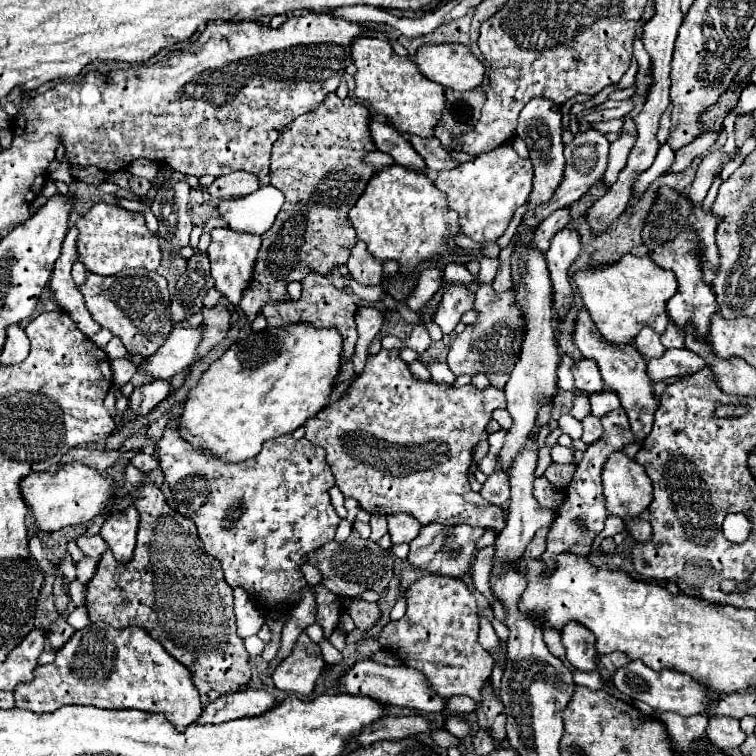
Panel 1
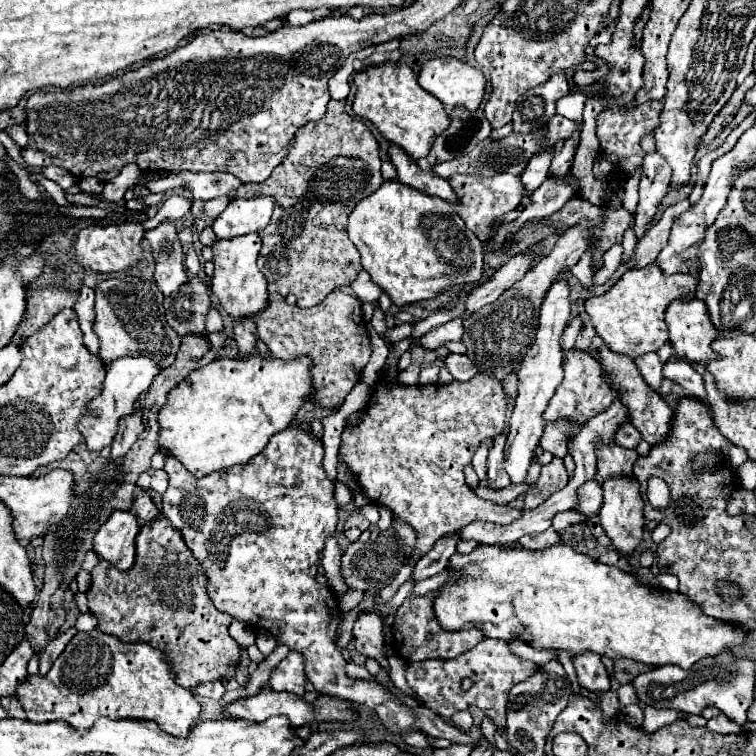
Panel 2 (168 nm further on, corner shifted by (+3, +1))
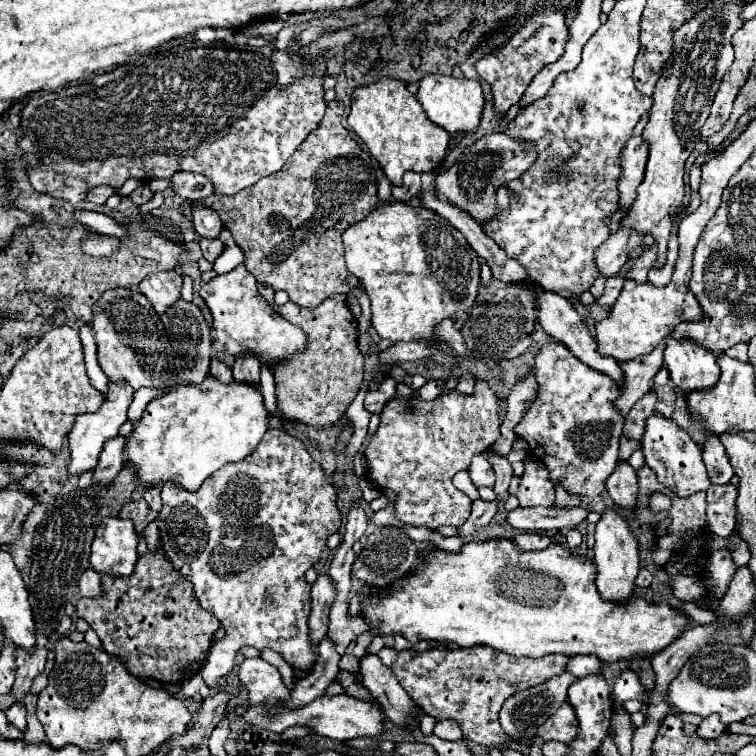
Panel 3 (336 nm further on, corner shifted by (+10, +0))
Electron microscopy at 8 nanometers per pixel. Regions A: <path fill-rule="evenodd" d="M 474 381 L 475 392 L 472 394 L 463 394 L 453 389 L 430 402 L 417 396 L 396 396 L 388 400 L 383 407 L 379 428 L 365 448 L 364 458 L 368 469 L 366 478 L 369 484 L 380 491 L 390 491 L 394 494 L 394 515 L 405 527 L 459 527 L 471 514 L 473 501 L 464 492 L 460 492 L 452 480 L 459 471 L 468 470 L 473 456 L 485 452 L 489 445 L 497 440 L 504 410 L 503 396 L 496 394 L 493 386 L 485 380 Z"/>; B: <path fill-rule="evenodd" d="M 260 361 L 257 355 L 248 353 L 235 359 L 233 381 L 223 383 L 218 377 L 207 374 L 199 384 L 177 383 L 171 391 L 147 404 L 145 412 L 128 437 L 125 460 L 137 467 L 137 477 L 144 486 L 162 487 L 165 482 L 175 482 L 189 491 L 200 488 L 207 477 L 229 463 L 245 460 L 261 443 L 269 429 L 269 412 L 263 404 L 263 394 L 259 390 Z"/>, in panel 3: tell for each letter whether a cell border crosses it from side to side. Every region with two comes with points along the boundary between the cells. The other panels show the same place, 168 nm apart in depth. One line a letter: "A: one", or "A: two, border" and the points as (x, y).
A: one
B: two, border (233, 379), (245, 381), (257, 385)

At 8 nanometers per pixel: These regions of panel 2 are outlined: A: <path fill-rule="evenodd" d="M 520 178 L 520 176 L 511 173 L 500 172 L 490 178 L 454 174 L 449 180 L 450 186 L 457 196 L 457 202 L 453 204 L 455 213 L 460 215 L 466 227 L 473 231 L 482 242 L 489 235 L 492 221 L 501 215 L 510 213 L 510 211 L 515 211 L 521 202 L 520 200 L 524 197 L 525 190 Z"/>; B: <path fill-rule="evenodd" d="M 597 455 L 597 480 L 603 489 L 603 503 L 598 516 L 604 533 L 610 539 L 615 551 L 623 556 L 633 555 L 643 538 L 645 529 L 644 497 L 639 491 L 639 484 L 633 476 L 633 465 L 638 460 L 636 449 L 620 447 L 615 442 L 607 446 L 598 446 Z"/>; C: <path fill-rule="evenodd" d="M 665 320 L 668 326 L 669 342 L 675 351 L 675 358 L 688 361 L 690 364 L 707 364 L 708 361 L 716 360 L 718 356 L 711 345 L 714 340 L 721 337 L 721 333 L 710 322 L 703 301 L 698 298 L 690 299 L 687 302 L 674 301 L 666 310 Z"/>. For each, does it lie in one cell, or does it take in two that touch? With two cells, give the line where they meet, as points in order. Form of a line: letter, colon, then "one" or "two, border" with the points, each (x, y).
A: one
B: two, border (633, 476), (617, 475), (601, 482)
C: one

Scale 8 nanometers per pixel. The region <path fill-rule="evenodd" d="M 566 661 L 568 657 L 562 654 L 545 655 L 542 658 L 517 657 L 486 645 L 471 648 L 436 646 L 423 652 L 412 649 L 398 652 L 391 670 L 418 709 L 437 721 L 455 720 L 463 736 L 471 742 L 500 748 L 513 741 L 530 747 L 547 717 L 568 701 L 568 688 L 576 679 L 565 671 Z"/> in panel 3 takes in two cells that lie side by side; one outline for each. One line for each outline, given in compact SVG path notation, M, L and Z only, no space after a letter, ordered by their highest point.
M486 645L472 646L471 648L452 648L436 646L423 652L403 650L398 652L396 662L392 665L393 675L407 695L413 700L418 709L433 716L437 721L446 719L459 723L465 738L486 747L504 747L510 742L510 736L505 735L498 719L499 711L507 697L514 692L537 686L549 680L549 677L562 674L565 671L568 657L562 654L545 655L542 658L517 657L500 652Z
M564 671L562 674L549 677L549 680L542 682L542 684L514 692L512 696L507 697L499 711L498 719L505 735L510 736L510 741L517 742L521 746L530 747L533 745L537 731L539 731L540 726L545 724L547 717L552 716L561 704L568 701L568 688L575 680L570 672Z

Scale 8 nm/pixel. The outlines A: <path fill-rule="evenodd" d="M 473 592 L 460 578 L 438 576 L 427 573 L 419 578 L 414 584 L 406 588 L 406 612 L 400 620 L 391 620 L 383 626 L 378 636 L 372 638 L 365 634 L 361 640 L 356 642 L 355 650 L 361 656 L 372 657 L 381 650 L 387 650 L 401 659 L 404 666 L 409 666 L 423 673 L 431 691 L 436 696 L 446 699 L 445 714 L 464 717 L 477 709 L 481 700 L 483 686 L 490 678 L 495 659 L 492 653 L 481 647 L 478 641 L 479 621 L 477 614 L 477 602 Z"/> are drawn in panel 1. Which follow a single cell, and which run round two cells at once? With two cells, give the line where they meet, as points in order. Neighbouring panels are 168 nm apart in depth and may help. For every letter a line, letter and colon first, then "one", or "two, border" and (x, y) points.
A: two, border (445, 698), (454, 694), (464, 694), (477, 703)

